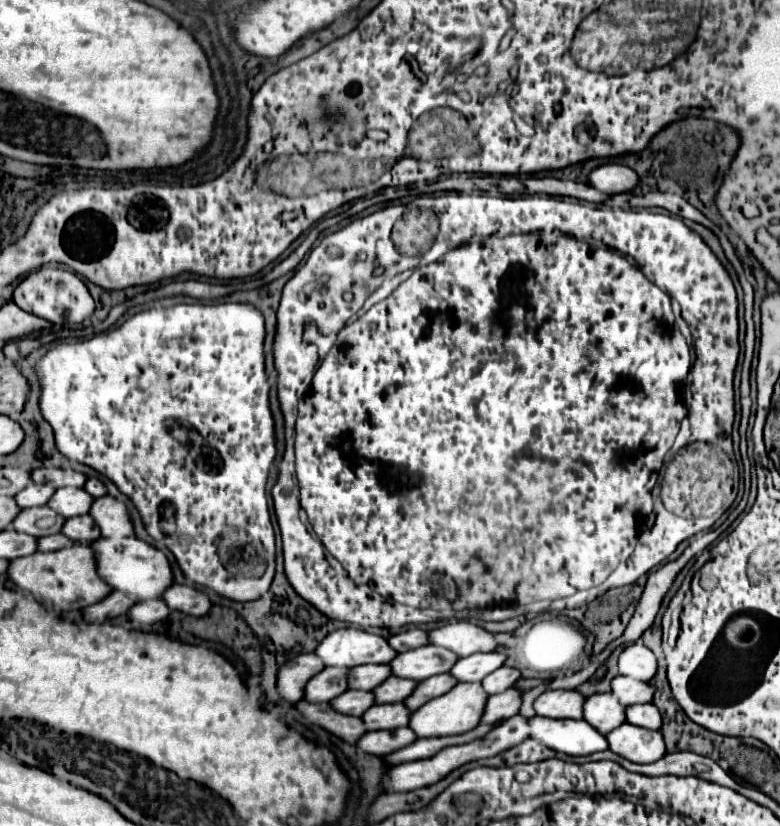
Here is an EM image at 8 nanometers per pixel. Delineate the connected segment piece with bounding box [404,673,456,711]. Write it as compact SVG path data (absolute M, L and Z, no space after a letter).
M448 673L428 677L428 679L424 679L416 685L412 695L408 699L404 699L404 705L408 707L408 711L416 711L426 701L430 701L434 697L440 697L444 691L450 691L454 685L456 685L456 679L452 679L452 675L448 677Z

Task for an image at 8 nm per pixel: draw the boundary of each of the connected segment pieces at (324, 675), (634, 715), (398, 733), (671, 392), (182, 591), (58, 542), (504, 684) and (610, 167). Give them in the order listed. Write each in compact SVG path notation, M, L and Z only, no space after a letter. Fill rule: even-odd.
M324 667L306 683L304 701L328 703L330 699L338 697L346 691L346 673L348 669L344 667Z
M652 703L626 707L626 721L632 725L638 725L638 727L646 727L646 729L660 729L660 725L662 725L660 711Z
M408 727L390 729L390 731L368 731L364 733L364 737L360 737L360 741L356 741L356 747L364 753L382 757L382 755L394 753L396 749L410 745L414 739L416 735Z
M447 191L447 192L444 192L444 193L440 193L440 194L438 194L438 197L434 197L434 196L431 196L431 195L426 195L426 194L422 194L422 195L419 195L419 196L418 196L418 197L416 197L416 198L415 198L415 199L414 199L414 200L412 200L412 201L410 201L410 203L407 203L407 204L398 204L398 205L391 205L391 206L387 206L387 207L386 207L386 208L384 208L384 209L381 209L381 210L378 210L378 211L376 211L376 212L374 212L374 213L372 213L372 214L371 214L371 215L368 215L368 216L366 216L366 217L364 217L364 218L361 218L361 219L355 219L355 220L353 220L353 221L351 221L351 222L350 222L350 223L348 223L348 225L346 225L346 227L342 227L342 229L340 229L340 231L334 231L334 233L330 233L330 235L326 235L326 237L324 237L324 239L322 239L322 241L320 241L320 245L318 245L318 247L314 247L314 249L312 249L312 251L310 251L310 255L308 255L308 259L306 259L306 262L305 262L305 263L304 263L304 266L301 266L301 267L299 267L299 268L298 268L298 269L297 269L297 270L296 270L296 275L294 275L294 277L292 277L292 279L290 279L290 281L288 281L288 283L286 283L286 285L284 285L284 291L282 291L282 301L280 301L280 309L278 309L278 331L276 331L276 341L274 341L274 365L276 365L276 369L278 369L278 399L280 399L280 407L282 407L282 413L284 413L284 419L286 419L286 451L284 451L284 459L282 459L282 463L280 463L280 475L278 475L278 483L276 483L276 485L274 485L274 489L272 489L272 499L274 499L274 511L276 511L276 519L278 519L278 527L280 527L280 533L282 533L282 547L284 547L284 569L286 569L286 577L288 577L288 581L290 581L290 585L292 585L292 587L294 587L294 591L296 591L296 593L298 593L298 595L300 595L300 597L302 597L302 599L306 599L306 601L308 601L308 603L310 603L310 605L314 605L314 607L316 607L316 609L318 609L318 611L320 611L320 613L324 613L324 615L328 615L328 617L330 617L330 619L338 619L338 621L346 621L346 623L352 623L352 625L358 625L358 627L388 627L388 629L398 629L398 627L402 627L402 625L408 625L408 623L414 623L414 625L420 625L420 623L430 623L430 622L436 622L436 619L438 619L438 621L440 621L440 619L476 619L476 621L506 621L506 619L512 619L512 617L518 617L518 615L524 615L524 616L525 616L525 615L527 615L527 614L528 614L528 613L530 613L530 611L531 611L531 613L533 613L533 614L534 614L534 613L535 613L535 614L541 614L541 613L545 613L545 612L558 612L558 613L560 613L560 612L561 612L561 611L563 611L563 610L565 610L565 609L575 609L575 608L579 608L579 607L582 607L582 606L584 606L584 605L587 605L587 604L588 604L588 603L590 603L590 602L592 602L592 601L593 601L593 600L594 600L594 599L596 599L596 597L598 597L598 595L602 595L602 593L604 593L604 591L608 591L608 589L610 589L610 587L620 587L620 585L628 585L628 583L636 583L636 581L638 581L638 577L640 577L640 575L646 575L646 574L647 574L647 573L648 573L648 572L650 572L650 571L651 571L651 569L652 569L652 568L654 568L654 570L655 570L655 569L656 569L656 568L658 568L658 567L659 567L659 565L660 565L660 564L661 564L661 563L662 563L662 561L664 561L664 559L668 559L668 555L670 555L670 553L674 553L674 551L676 551L676 547L678 547L678 543L682 543L682 541L684 541L684 539L688 539L688 537L692 537L692 535L696 535L696 533L698 533L698 531L704 531L704 529L710 529L710 527L712 527L712 525L714 525L714 523L716 523L716 519L720 519L720 517L722 517L722 513L724 513L724 511L726 511L726 509L728 509L728 507L730 507L730 505L732 505L732 501L734 501L734 499L736 499L736 493L738 493L738 479L740 479L740 475L738 475L738 465L736 465L736 461L734 461L734 455L732 455L732 437L730 437L730 435L732 435L732 423L734 423L734 399L732 399L732 389L734 389L734 387L732 387L732 379L734 379L734 369L736 369L736 366L737 366L737 362L738 362L738 357L739 357L739 353L740 353L740 345L739 345L739 341L738 341L738 333L739 333L739 324L738 324L738 315L737 315L737 311L738 311L738 300L737 300L737 293L736 293L736 291L734 291L734 285L732 285L732 279L730 279L730 275L728 275L728 273L726 273L726 269L724 269L724 267L722 267L722 263L720 263L720 261L718 261L718 259L716 259L716 255L714 255L714 253L712 253L712 251L710 251L710 247L708 247L708 245L706 245L706 243L704 243L704 241L702 241L702 239L700 239L700 235L698 235L698 233L696 233L696 231L692 231L692 229L688 229L688 227L686 227L686 225L684 225L684 222L683 222L683 220L682 220L682 219L681 219L681 218L679 218L679 217L676 217L676 216L672 216L672 215L668 215L668 214L662 214L662 213L652 213L652 211L646 211L646 209L642 209L642 211L622 211L622 210L619 210L619 211L606 211L606 209L604 209L604 208L601 208L601 207L592 207L592 204L590 204L590 203L588 203L588 202L586 202L586 201L581 201L581 200L577 200L577 199L574 199L574 198L570 198L570 197L564 197L564 198L557 198L557 197L554 197L554 196L553 196L553 197L552 197L552 196L548 196L548 195L544 195L544 194L535 194L535 195L523 195L523 197L517 197L517 198L514 198L514 199L512 199L512 198L510 198L510 197L508 197L508 196L504 196L504 195L502 195L502 196L500 196L500 195L497 195L497 194L493 194L493 193L491 193L491 192L482 192L482 193L477 193L477 194L475 194L475 193L474 193L474 194L471 194L471 195L467 195L467 193L465 193L465 192L460 192L460 193L459 193L459 192L458 192L458 191ZM417 257L424 257L424 260L423 260L423 261L422 261L422 262L421 262L421 264L420 264L420 265L419 265L419 266L424 266L424 267L420 267L420 269L416 269L416 271L414 271L414 266L415 266L415 265L416 265L416 267L418 267L418 263L417 263ZM346 291L348 291L348 293L352 293L352 297L344 297L344 293L346 293ZM668 295L670 295L670 297L674 297L674 299L676 299L676 301L678 301L678 303L680 303L680 307L682 307L682 317L684 317L684 319L686 319L686 323L688 323L688 327L690 327L690 331L692 331L692 341L694 341L694 351L696 351L696 365L692 365L692 367L691 367L691 354L690 354L690 348L689 348L689 345L686 345L686 339L684 339L684 337L682 337L682 333L680 333L680 329L678 329L678 327L676 327L676 325L674 325L674 315L672 315L672 309L670 309L670 297L668 297ZM304 317L314 317L314 321L316 321L316 323L334 323L334 329L340 329L340 327L344 327L344 325L342 325L342 323L346 323L346 321L348 321L348 322L347 322L347 324L351 324L351 323L352 323L352 325L348 325L348 327L344 327L344 329L342 329L342 331L340 331L340 333L338 333L338 341L336 341L336 345L334 345L334 347L332 347L332 349L331 349L331 346L333 346L333 345L329 345L329 344L327 344L327 339L325 339L325 338L324 338L324 336L323 336L323 335L321 335L321 334L320 334L320 333L319 333L319 332L318 332L318 331L317 331L317 327L316 327L316 325L315 325L315 323L314 323L314 321L313 321L313 320L311 320L311 319L308 319L308 320L307 320L307 321L306 321L306 326L305 326L305 329L304 329ZM318 354L319 354L319 359L320 359L320 361L322 361L322 360L323 360L323 359L324 359L324 357L325 357L325 356L326 356L326 359L324 359L324 363L322 363L322 369L318 369L318 371L316 371L316 365L318 365ZM685 416L686 416L686 417L688 417L688 421L690 421L690 441L688 441L688 444L686 444L686 445L682 445L682 447L681 447L681 448L682 448L682 449L681 449L681 448L679 448L679 449L680 449L680 451L679 451L679 450L678 450L678 451L674 451L674 450L673 450L673 449L674 449L674 447L675 447L675 445L676 445L676 447L677 447L677 446L678 446L678 447L680 447L680 446L679 446L679 445L678 445L678 444L677 444L677 443L682 443L682 442L679 442L679 441L675 441L675 442L674 442L674 439L676 439L676 435L678 435L678 431L680 431L680 423L682 423L682 419L684 419L684 418L685 418ZM294 423L298 423L298 433L296 433L296 471L294 471ZM670 447L672 447L672 448L671 448L671 450L672 450L672 451L673 451L673 452L674 452L674 453L676 453L676 452L678 452L678 453L676 453L676 455L674 455L674 459L672 459L672 461L668 461L668 462L666 462L666 463L665 463L665 462L664 462L664 464L663 464L663 466L662 466L662 459L664 459L664 455L666 455L666 453L668 453L668 449L670 449ZM300 505L302 505L302 507L304 507L304 511L306 511L306 513L308 513L308 521L310 521L310 525L312 525L312 529L314 529L314 533L316 533L316 535L318 535L318 539L320 539L320 541L322 541L322 543L324 543L324 545L322 545L322 543L320 543L320 541L318 541L318 539L314 539L314 537L312 537L312 535L310 535L310 533L308 533L308 527L306 527L306 525L304 525L304 523L302 523L302 519L300 519Z
M170 585L164 591L162 599L172 611L180 611L180 613L194 615L194 617L200 617L200 615L208 613L208 609L210 609L208 597L186 585Z
M62 533L38 539L38 551L58 551L58 549L64 549L64 547L70 547L70 545L76 545L76 543L70 541L68 537L64 537Z
M500 667L500 669L492 671L488 677L482 679L482 689L488 695L502 693L504 689L510 689L518 679L520 679L520 671L518 669L514 669L514 667Z
M606 163L606 165L592 169L588 173L588 181L594 189L608 193L608 195L614 195L614 193L630 191L638 183L638 175L626 165Z

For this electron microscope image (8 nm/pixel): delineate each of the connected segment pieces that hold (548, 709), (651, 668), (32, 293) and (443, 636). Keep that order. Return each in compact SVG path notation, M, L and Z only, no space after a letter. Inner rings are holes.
M546 689L536 701L536 715L552 719L582 719L584 697L578 691L552 691Z
M630 643L618 657L618 673L650 681L656 673L656 657L642 643Z
M44 265L42 269L38 269L32 275L28 275L16 287L14 303L20 309L24 309L24 311L28 311L32 315L38 315L38 317L42 317L42 319L46 319L50 323L56 323L56 325L82 323L94 311L94 299L88 293L88 287L84 285L84 281L74 273L56 269L52 265Z
M450 621L442 627L430 629L428 643L444 647L458 657L468 657L478 651L494 651L498 645L492 633L470 621Z

